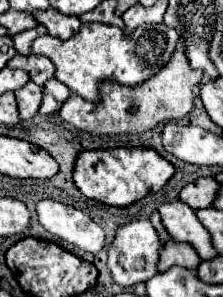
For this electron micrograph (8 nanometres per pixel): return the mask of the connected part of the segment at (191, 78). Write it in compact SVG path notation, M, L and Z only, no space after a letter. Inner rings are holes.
M177 43L177 49L173 51L169 63L157 75L149 77L145 83L139 83L137 87L125 87L121 83L101 81L99 83L101 99L97 103L71 93L71 97L59 109L59 115L77 129L95 135L143 133L161 121L179 121L187 117L189 111L193 109L193 87L199 85L201 77L203 71L191 69L189 59L185 55L185 45Z

